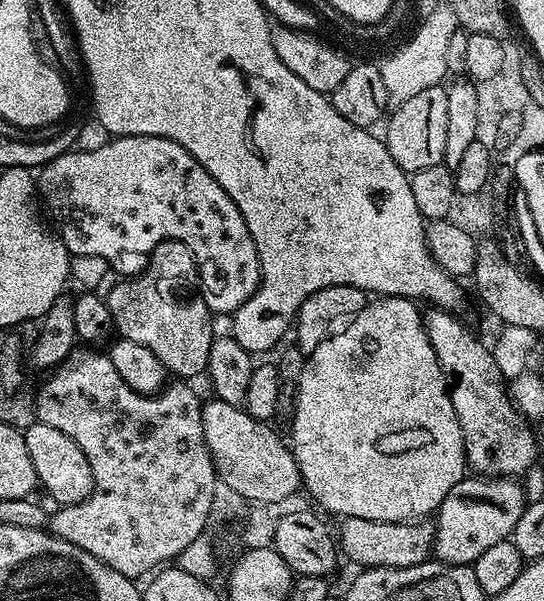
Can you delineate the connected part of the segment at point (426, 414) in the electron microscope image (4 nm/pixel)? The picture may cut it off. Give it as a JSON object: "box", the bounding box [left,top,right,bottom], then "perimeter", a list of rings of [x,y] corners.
{"box":[291,297,467,521],"perimeter":[[[408,297],[370,300],[363,307],[363,311],[359,311],[357,316],[352,318],[351,323],[325,337],[323,343],[319,343],[319,347],[315,347],[315,351],[306,356],[303,375],[297,381],[297,403],[293,407],[291,420],[293,420],[291,448],[295,463],[301,472],[304,492],[309,492],[326,509],[324,510],[326,514],[338,513],[338,518],[341,519],[358,517],[372,521],[420,521],[436,514],[443,499],[447,499],[447,491],[451,491],[455,483],[459,483],[467,476],[463,431],[459,427],[455,407],[451,403],[449,384],[446,383],[443,371],[439,367],[435,347],[431,347],[422,310]]]}

